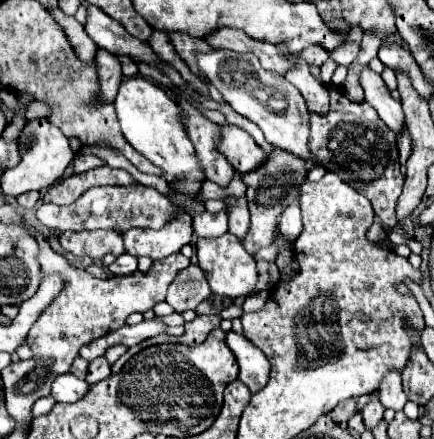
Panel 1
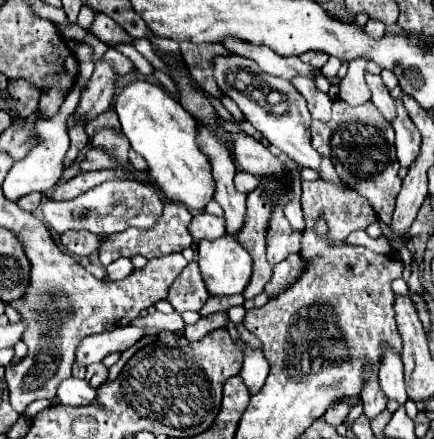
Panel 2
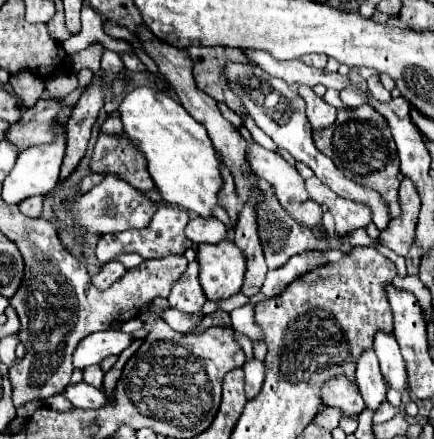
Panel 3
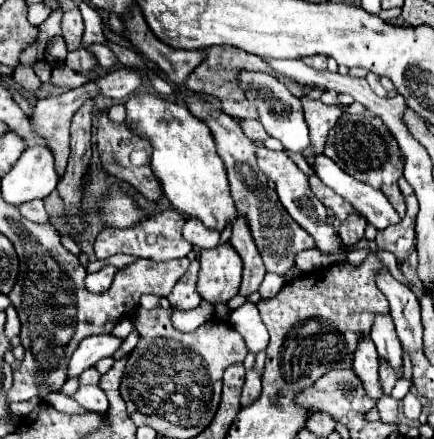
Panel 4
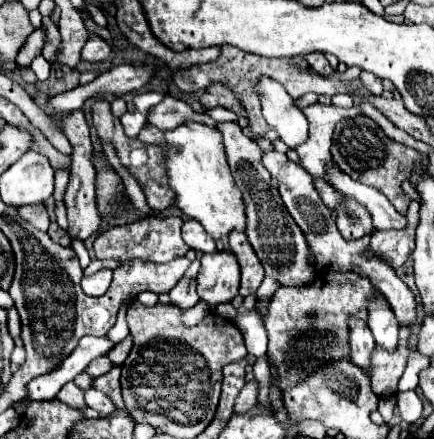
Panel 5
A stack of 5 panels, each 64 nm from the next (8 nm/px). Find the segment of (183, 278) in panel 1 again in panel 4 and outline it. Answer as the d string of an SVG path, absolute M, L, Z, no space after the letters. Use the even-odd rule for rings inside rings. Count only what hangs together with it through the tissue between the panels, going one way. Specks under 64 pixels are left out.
M198 260L190 264L186 274L176 282L174 290L168 294L168 300L174 310L192 310L200 304L200 294L196 292L196 278L198 278Z

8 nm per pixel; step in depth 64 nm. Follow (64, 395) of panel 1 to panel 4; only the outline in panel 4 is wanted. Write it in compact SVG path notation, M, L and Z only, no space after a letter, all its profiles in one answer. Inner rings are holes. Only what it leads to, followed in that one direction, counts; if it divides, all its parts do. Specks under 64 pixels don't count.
M80 386L78 392L74 394L74 400L92 412L98 412L98 414L108 412L108 398L98 386Z

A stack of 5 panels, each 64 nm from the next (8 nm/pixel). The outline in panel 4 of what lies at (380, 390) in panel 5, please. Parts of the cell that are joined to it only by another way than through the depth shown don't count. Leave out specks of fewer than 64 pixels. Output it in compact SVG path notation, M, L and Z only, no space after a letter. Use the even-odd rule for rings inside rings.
M380 360L380 386L384 386L384 394L390 394L396 380L402 376L400 372L392 372L392 368L388 368L388 364L384 364L384 360Z

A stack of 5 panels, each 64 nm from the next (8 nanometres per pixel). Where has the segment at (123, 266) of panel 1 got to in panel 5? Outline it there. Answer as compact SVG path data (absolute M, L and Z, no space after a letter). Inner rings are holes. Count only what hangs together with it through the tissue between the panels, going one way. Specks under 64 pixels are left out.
M102 270L102 272L96 272L92 276L84 276L82 290L84 290L84 294L96 298L96 296L106 294L110 282L112 282L112 270Z

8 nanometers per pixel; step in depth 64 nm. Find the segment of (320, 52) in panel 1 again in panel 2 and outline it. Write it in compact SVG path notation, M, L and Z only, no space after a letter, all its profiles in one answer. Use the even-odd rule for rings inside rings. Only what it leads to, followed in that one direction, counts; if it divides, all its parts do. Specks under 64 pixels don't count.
M306 52L306 54L300 56L300 60L314 66L314 68L322 68L328 60L328 54L324 54L324 52Z

